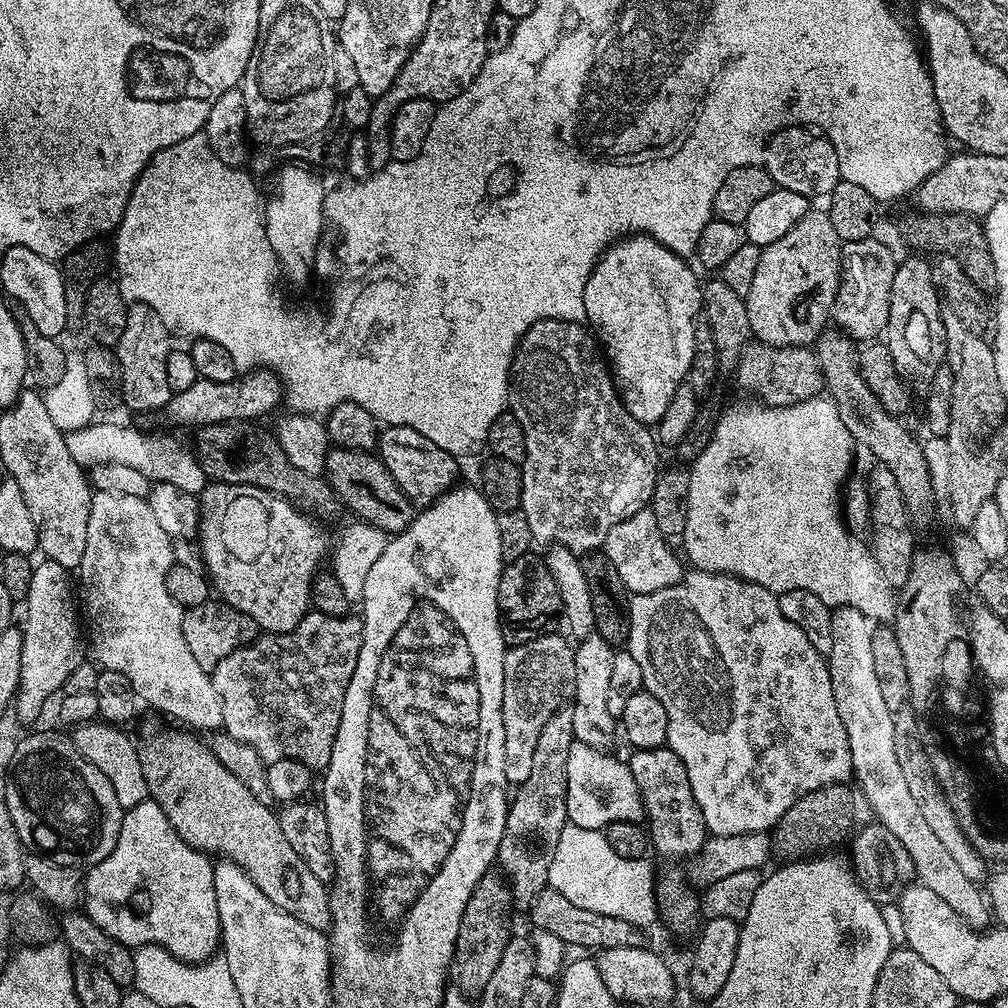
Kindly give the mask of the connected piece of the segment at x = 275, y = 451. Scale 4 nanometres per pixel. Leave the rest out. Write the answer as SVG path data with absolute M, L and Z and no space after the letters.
M252 422L205 424L195 429L194 455L209 481L221 484L245 484L258 486L275 496L282 496L301 512L313 517L336 516L342 512L340 499L323 476L311 476L306 470L298 470L286 458L275 435L256 432Z

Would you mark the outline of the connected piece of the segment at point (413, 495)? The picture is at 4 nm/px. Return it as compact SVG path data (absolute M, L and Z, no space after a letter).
M387 425L378 436L378 455L386 470L394 474L398 490L406 494L413 509L428 508L457 483L456 475L460 472L459 466L456 465L459 464L457 457L442 450L434 442L430 442L426 434L418 434L418 430L410 426Z

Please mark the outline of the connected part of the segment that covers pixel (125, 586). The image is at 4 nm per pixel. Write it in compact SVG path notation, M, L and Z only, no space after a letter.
M120 498L115 501L116 508L100 508L94 506L90 510L90 522L88 523L88 533L86 534L86 551L82 553L82 562L78 569L80 575L80 584L84 587L84 606L82 602L82 612L86 617L88 615L88 624L86 620L86 632L90 637L90 652L94 657L95 663L101 669L109 668L110 670L118 670L118 674L126 674L126 678L130 678L130 683L134 686L134 690L138 690L141 701L145 705L153 704L160 712L165 712L168 716L173 716L176 720L181 720L181 725L187 726L192 730L199 730L201 733L215 733L217 730L223 729L224 719L222 718L222 702L218 698L218 694L212 685L212 677L209 669L198 666L194 654L190 654L190 646L186 646L186 638L182 638L182 618L185 609L180 607L178 602L174 602L174 598L170 598L170 590L166 590L166 574L172 568L174 563L174 550L172 537L166 534L166 530L162 530L158 517L155 516L154 510L150 510L147 499L144 498Z

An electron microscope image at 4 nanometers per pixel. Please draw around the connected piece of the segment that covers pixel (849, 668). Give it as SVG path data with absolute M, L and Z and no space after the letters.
M841 604L839 608L832 609L834 646L826 653L826 659L838 718L842 718L846 738L850 742L855 783L870 802L872 813L879 824L886 830L890 830L890 834L894 834L894 838L898 838L902 846L906 846L906 854L910 854L914 862L915 879L930 890L934 890L934 894L938 894L938 898L942 898L942 902L946 902L946 906L950 906L950 910L954 910L954 914L958 914L962 922L966 922L977 930L987 929L994 920L987 895L977 881L966 878L966 874L962 874L962 869L954 863L954 858L946 850L946 846L942 846L942 841L934 835L934 830L930 830L930 825L926 823L926 818L914 802L914 797L910 795L906 777L902 774L902 766L898 766L898 758L894 754L894 722L892 721L894 712L893 709L886 706L886 701L882 699L878 677L874 674L874 657L870 651L872 629L873 625L868 617L862 614L862 610L852 608L848 604Z

